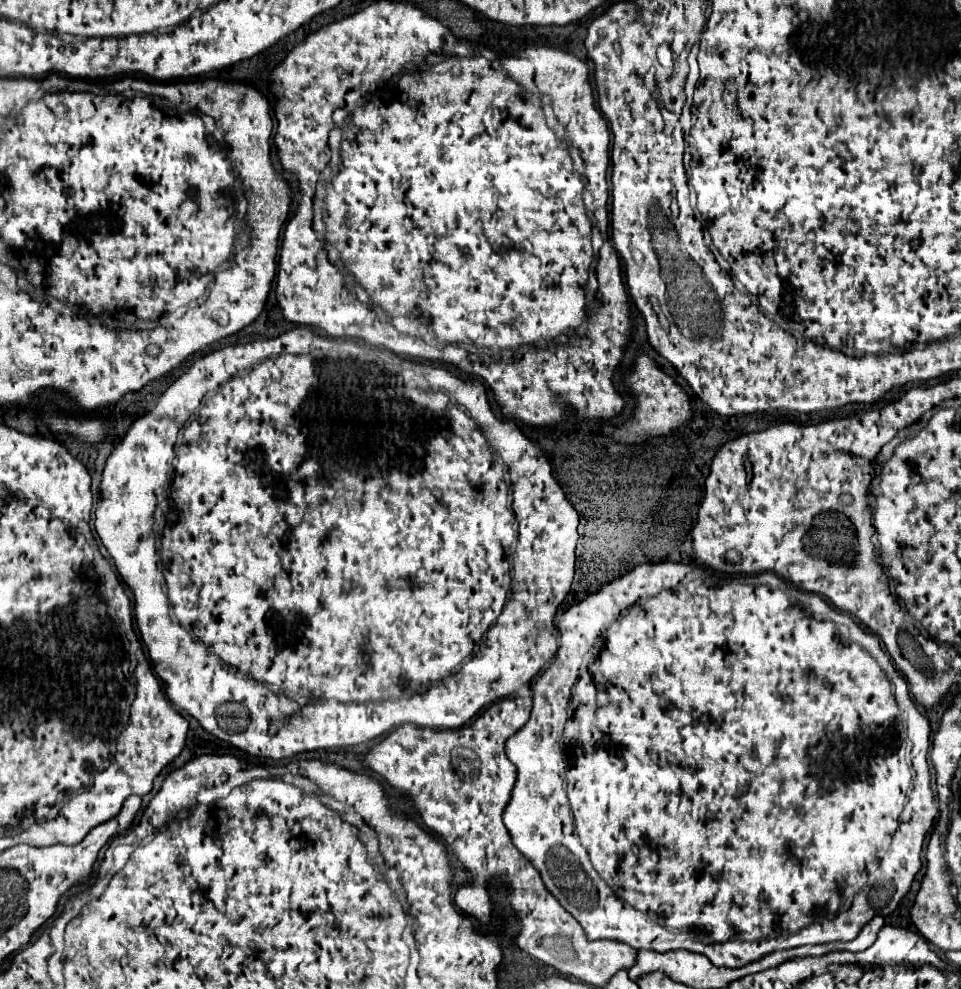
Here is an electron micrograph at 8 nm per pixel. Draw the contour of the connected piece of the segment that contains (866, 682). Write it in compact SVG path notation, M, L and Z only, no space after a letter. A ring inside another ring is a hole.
M659 562L639 564L629 574L613 582L605 584L597 592L587 594L581 602L563 612L559 638L561 644L555 660L547 670L539 674L533 686L531 718L505 742L507 758L517 766L513 798L503 812L509 836L515 848L519 848L519 852L523 852L539 870L547 890L581 924L585 936L589 940L619 940L633 946L635 950L647 948L657 952L699 952L705 954L715 966L741 968L775 950L795 948L803 944L849 942L873 916L891 914L899 906L901 898L909 892L911 882L921 868L923 840L933 826L938 806L933 802L933 792L929 786L929 720L913 704L905 678L893 668L891 658L887 658L881 650L879 638L861 628L853 620L853 616L837 612L821 596L801 592L775 574L761 574L761 582L765 584L745 584L735 578L713 578L709 572L705 572L703 566L691 566L683 562ZM659 882L669 884L659 890Z

